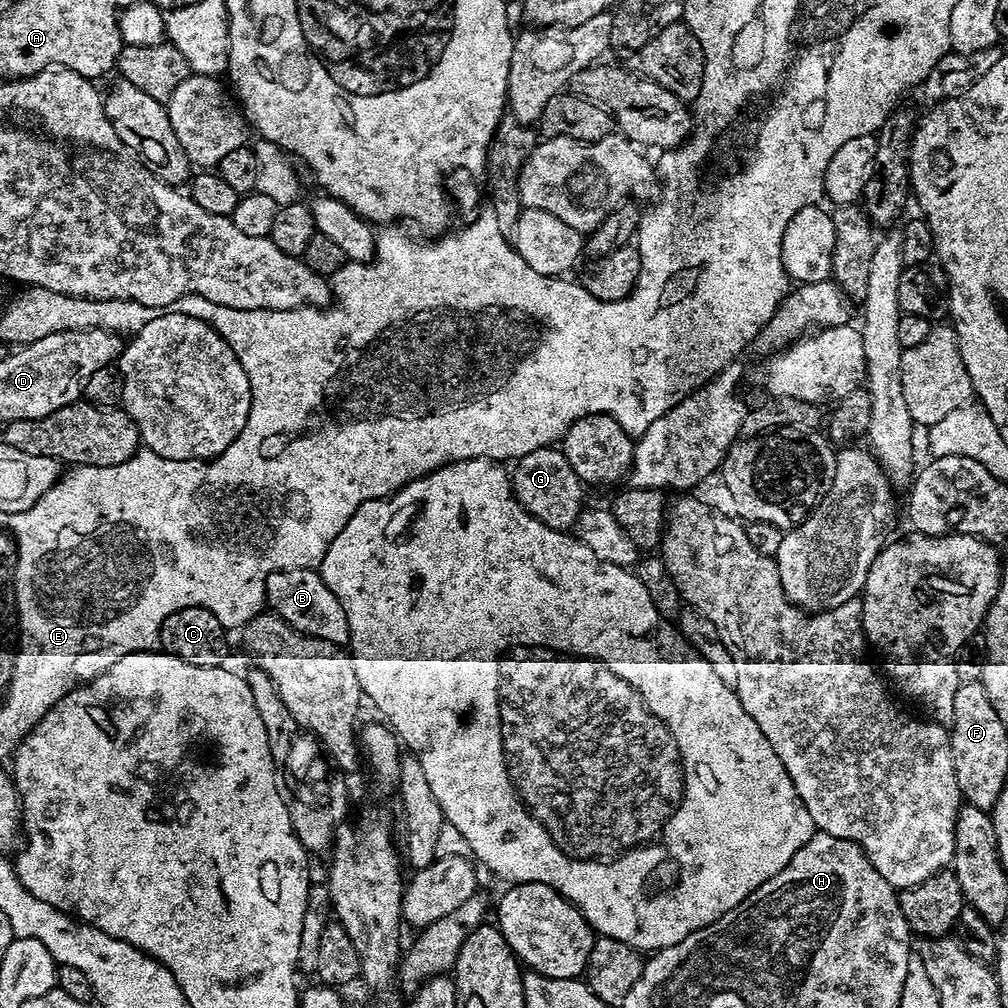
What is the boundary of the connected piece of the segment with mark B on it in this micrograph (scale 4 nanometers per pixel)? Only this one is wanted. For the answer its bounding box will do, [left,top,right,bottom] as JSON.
[264,568,352,646]

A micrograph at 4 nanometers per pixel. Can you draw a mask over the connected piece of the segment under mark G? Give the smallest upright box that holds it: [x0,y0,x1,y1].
[510,447,586,532]

